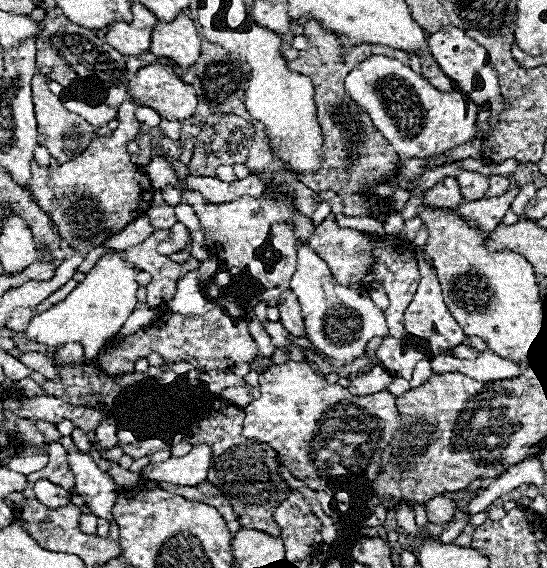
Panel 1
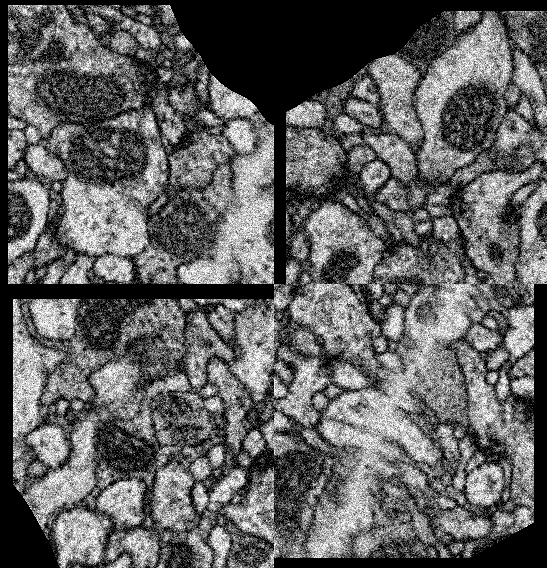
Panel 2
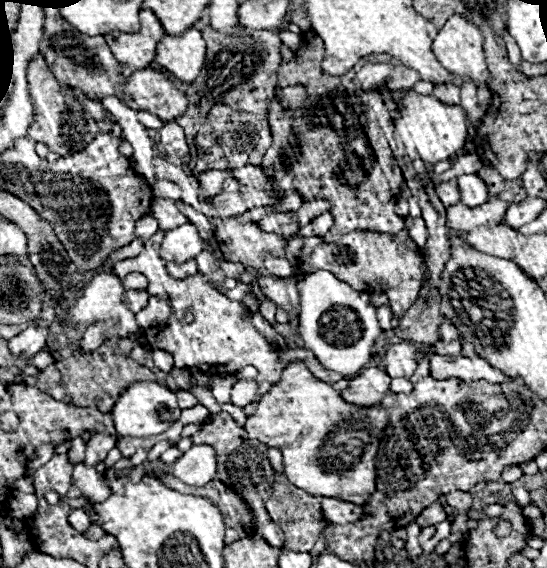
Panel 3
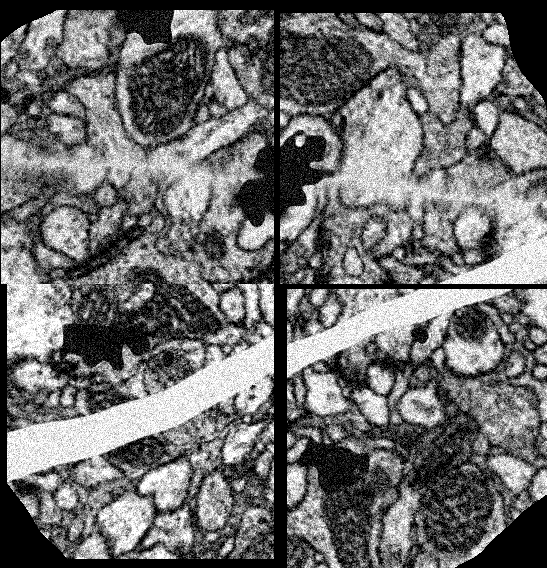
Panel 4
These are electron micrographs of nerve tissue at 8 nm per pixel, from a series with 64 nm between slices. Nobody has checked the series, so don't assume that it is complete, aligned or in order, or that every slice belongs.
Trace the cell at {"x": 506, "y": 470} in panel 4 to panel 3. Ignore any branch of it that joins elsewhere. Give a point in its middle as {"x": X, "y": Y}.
{"x": 30, "y": 342}

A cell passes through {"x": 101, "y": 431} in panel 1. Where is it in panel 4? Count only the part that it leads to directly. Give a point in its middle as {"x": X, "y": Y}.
{"x": 546, "y": 354}

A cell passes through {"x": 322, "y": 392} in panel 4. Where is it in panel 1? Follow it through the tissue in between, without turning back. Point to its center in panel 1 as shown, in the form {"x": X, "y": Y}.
{"x": 180, "y": 237}

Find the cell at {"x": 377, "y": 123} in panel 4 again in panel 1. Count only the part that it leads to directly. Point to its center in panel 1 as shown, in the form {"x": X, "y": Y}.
{"x": 296, "y": 407}

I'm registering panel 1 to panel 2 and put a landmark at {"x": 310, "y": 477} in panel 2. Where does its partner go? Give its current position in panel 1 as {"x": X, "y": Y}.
{"x": 76, "y": 234}

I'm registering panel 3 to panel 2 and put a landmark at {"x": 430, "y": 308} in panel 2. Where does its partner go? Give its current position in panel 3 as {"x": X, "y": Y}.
{"x": 168, "y": 419}

